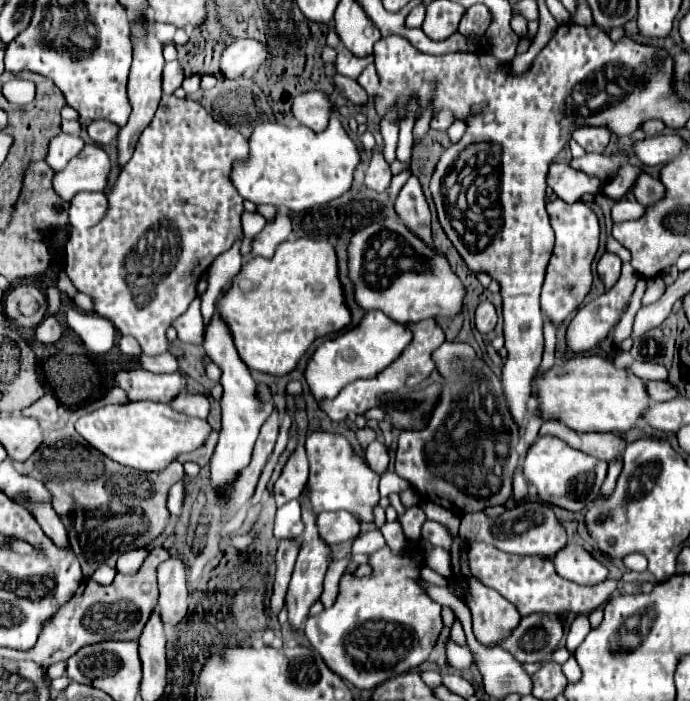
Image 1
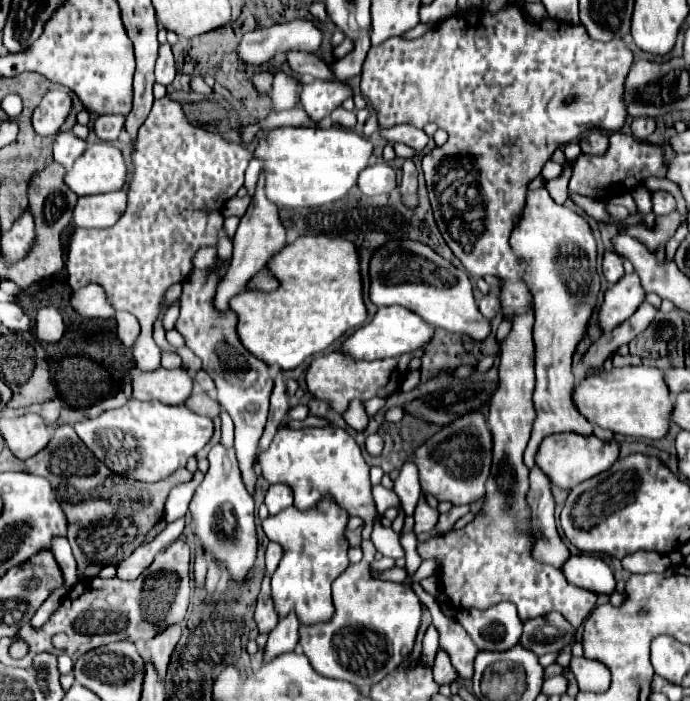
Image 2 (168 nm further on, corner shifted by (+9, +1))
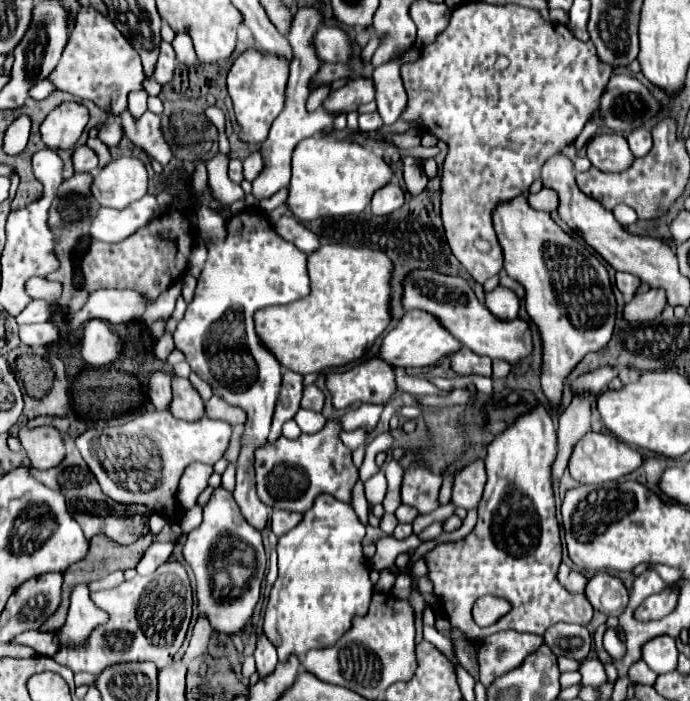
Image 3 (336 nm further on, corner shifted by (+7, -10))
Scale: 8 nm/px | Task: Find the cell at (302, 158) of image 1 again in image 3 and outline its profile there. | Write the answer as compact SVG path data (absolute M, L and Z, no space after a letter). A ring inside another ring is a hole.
M305 138L293 152L293 176L289 184L289 208L301 220L321 216L347 216L363 212L373 194L393 180L391 166L375 152L337 138Z

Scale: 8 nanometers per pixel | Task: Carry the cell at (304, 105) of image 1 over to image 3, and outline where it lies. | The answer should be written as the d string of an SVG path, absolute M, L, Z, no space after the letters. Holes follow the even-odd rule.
M361 76L361 78L351 78L343 88L333 92L323 106L329 112L351 112L357 110L361 104L371 102L373 98L375 98L373 78Z

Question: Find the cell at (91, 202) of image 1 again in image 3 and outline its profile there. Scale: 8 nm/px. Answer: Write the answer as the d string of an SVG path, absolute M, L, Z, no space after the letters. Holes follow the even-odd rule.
M147 194L145 198L137 200L137 204L131 204L125 210L101 208L91 224L91 236L101 242L117 244L127 240L131 234L135 234L141 226L145 226L159 214L161 208L153 194Z

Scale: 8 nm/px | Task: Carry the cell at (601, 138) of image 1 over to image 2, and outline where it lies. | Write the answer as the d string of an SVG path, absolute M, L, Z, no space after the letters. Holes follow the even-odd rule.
M591 131L589 135L585 135L585 137L579 139L579 145L581 145L583 153L601 155L601 153L607 151L607 141L609 141L607 133L603 133L603 131Z

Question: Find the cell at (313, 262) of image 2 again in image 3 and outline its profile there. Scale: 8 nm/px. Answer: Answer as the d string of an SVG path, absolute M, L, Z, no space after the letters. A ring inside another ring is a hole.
M322 245L309 256L311 294L287 306L269 306L265 310L259 310L255 316L259 338L285 368L301 374L325 372L359 360L391 322L389 304L393 296L389 282L393 278L393 268L395 266L389 256L379 250L371 250L369 246Z

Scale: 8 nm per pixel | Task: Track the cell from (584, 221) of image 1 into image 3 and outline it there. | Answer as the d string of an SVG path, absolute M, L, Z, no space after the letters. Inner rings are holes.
M515 196L511 200L499 202L497 208L493 208L491 218L493 218L493 228L497 232L499 244L503 248L503 258L505 258L503 270L525 286L527 314L541 330L541 338L543 338L541 386L549 402L555 406L559 404L559 398L561 398L563 378L573 370L573 366L577 366L577 362L585 354L589 354L591 350L601 350L611 340L615 314L617 314L617 302L609 282L609 274L605 266L599 262L599 258L595 258L583 244L579 244L575 238L563 232L549 218L549 212L531 208L525 196Z

